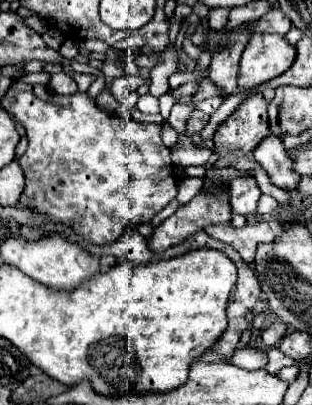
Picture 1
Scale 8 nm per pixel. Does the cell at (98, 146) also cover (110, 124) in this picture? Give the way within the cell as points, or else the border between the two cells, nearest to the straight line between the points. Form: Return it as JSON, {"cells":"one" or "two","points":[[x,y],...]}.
{"cells":"one","points":[[107,135]]}

